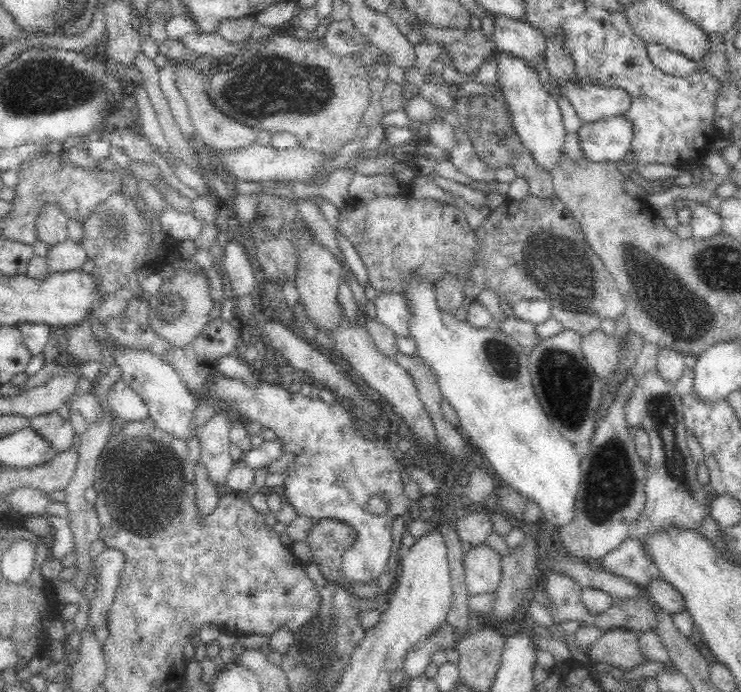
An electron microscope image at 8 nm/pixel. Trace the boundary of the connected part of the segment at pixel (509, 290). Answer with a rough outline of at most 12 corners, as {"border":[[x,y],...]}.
{"border":[[557,197],[475,229],[468,303],[495,288],[602,320],[625,296]]}

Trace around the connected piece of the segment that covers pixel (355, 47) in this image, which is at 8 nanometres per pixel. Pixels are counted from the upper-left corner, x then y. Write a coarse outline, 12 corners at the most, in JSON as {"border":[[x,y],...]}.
{"border":[[348,17],[332,21],[322,38],[338,56],[357,54],[369,38]]}

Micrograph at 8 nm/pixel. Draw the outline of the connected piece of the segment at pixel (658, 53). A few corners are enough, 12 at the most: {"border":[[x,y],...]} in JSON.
{"border":[[646,42],[651,64],[674,76],[702,69],[659,42]]}

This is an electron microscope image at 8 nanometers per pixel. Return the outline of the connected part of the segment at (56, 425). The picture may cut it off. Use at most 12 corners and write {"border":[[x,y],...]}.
{"border":[[54,412],[29,419],[56,456],[72,449],[69,420]]}

